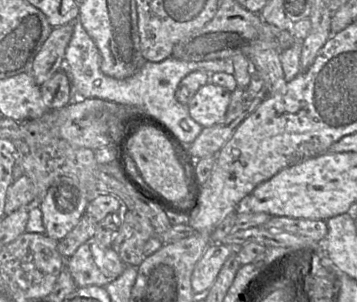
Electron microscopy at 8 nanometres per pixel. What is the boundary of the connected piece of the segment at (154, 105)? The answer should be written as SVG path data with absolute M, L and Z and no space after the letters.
M77 19L74 22L73 34L65 51L63 69L70 78L73 100L99 98L120 105L138 107L142 112L152 115L151 118L166 125L186 145L191 144L198 137L203 127L191 118L188 105L183 105L176 100L175 92L179 83L193 71L224 72L232 75L234 72L231 58L187 62L169 57L160 62L146 61L134 75L125 79L116 79L105 75L100 69L100 63L101 56L95 43Z

